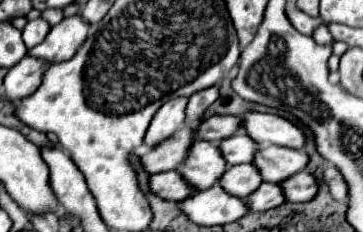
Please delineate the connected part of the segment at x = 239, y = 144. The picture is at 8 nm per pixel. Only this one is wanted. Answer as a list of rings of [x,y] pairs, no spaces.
[[[243,131],[237,135],[231,135],[223,141],[217,143],[221,155],[225,157],[225,161],[229,165],[237,165],[237,163],[251,163],[253,155],[257,151],[257,143],[251,141]]]

